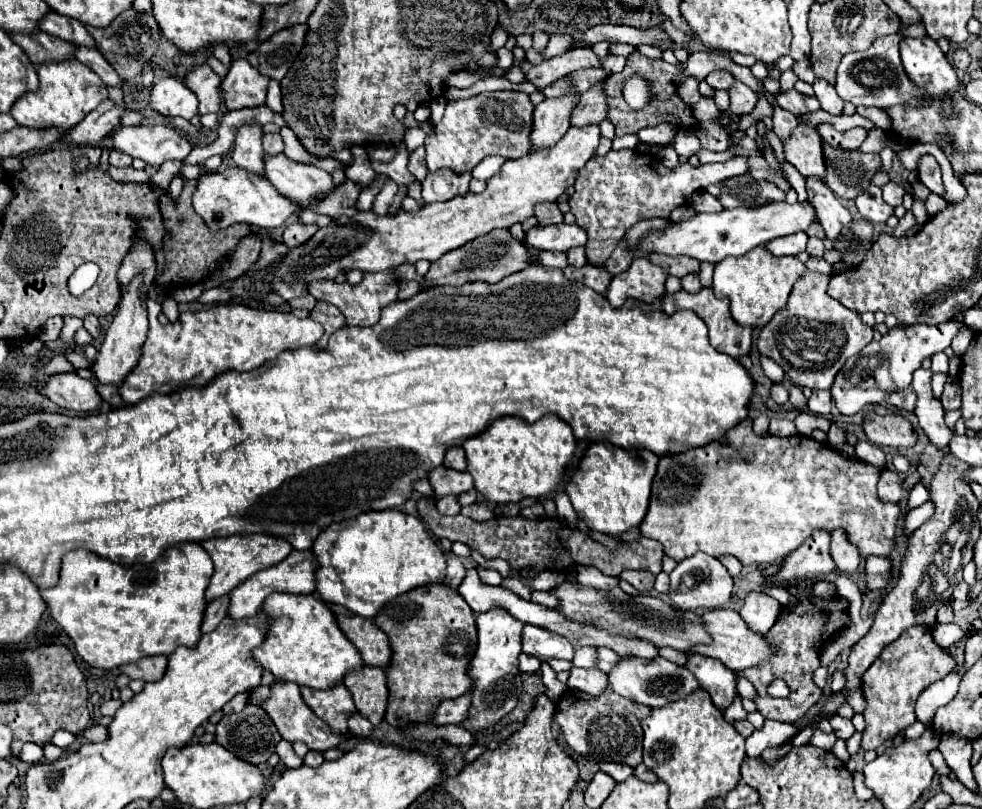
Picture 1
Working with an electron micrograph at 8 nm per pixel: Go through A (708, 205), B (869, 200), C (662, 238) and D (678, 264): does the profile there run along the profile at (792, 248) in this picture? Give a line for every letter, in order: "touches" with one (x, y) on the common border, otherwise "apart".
A: apart
B: apart
C: touches (785, 235)
D: apart

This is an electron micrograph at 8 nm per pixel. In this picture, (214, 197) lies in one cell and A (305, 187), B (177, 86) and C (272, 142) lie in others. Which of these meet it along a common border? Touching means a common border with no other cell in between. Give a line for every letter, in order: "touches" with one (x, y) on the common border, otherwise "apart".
A: touches (281, 194)
B: apart
C: apart

